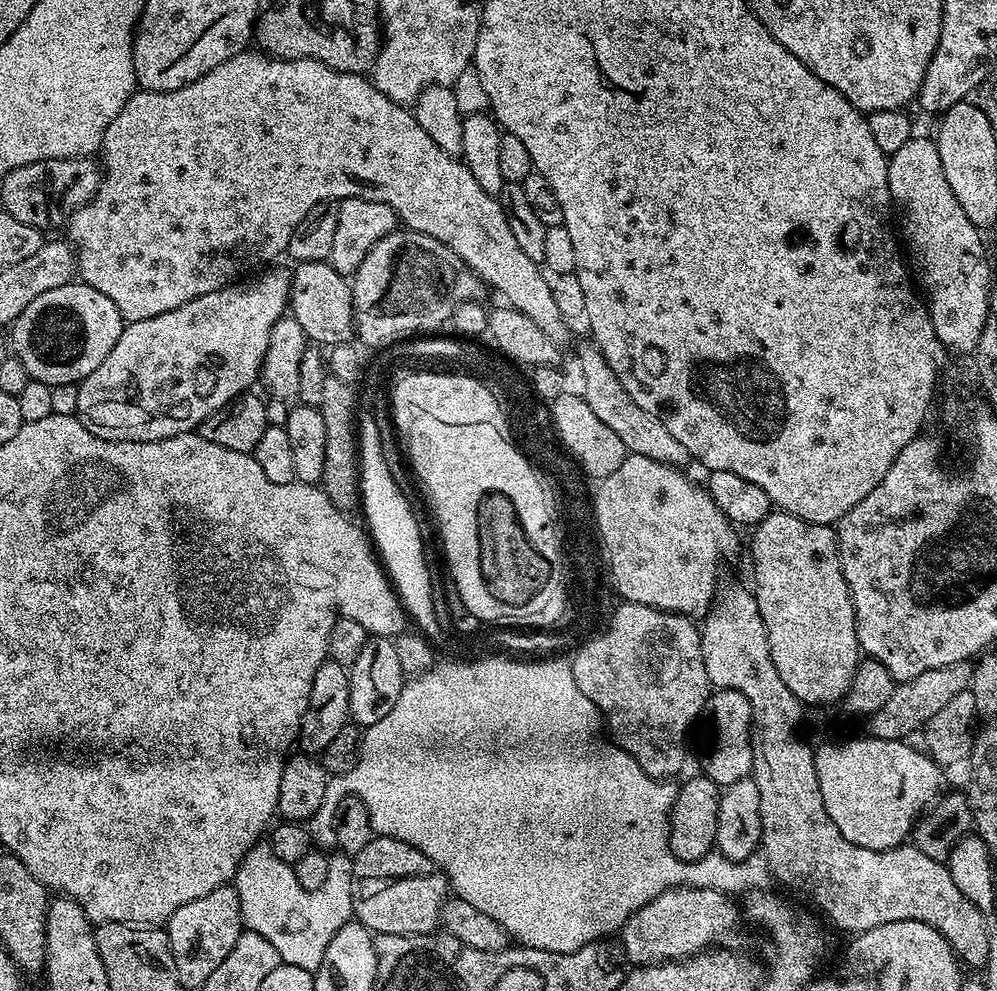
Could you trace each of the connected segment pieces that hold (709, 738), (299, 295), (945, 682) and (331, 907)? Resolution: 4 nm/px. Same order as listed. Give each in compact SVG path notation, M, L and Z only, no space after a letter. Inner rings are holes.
M738 690L709 691L700 715L694 721L694 748L700 751L699 771L721 789L752 775L752 711Z
M322 260L296 264L294 270L296 272L291 273L290 315L296 319L298 326L302 326L309 341L320 346L349 343L356 331L351 283L338 270L332 268L330 263Z
M967 660L954 662L950 666L938 666L938 670L926 670L926 674L918 674L918 678L910 678L897 683L894 694L882 706L882 710L874 710L872 716L867 717L867 735L883 740L907 741L921 731L925 724L943 710L950 698L958 698L958 694L969 691L972 682L973 665Z
M268 843L255 844L242 858L234 881L243 927L262 934L278 950L283 963L315 973L326 954L326 946L330 946L330 938L353 919L351 881L352 857L336 854L329 859L326 882L314 890L303 889L295 878L293 865L274 858L274 850L270 850Z

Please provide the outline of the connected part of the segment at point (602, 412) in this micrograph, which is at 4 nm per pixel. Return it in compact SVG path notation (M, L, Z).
M587 343L576 352L580 380L584 383L582 395L586 406L590 406L590 410L594 410L594 415L601 422L606 422L606 426L610 426L610 430L614 430L618 438L622 438L622 446L631 455L654 458L658 462L673 466L684 466L684 463L689 463L690 457L686 446L682 446L682 442L678 442L678 438L674 438L674 434L670 434L670 430L666 430L666 426L658 418L654 418L654 414L646 414L646 410L642 410L642 406L638 406L638 402L634 402L634 398L626 394L626 386L622 386L618 374L610 370L600 349L595 343Z

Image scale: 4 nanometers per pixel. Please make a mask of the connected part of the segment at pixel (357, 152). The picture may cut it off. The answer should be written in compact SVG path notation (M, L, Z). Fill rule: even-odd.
M245 50L234 54L226 62L214 66L214 70L202 74L202 78L178 90L133 92L126 106L118 110L114 122L110 122L104 135L103 152L100 185L92 199L68 217L66 236L78 253L79 279L94 290L98 290L98 294L106 294L106 298L110 298L114 306L118 306L125 321L145 320L158 314L166 314L170 310L178 310L178 306L186 306L186 302L194 302L194 298L202 298L202 294L210 294L214 290L225 288L241 274L257 266L267 265L264 263L274 259L279 252L280 255L287 253L290 234L294 234L294 226L298 226L298 222L302 222L302 218L306 218L306 214L314 210L314 206L350 198L366 198L370 202L382 202L390 206L390 210L396 212L397 221L407 231L426 234L454 250L454 254L458 254L458 258L462 258L462 262L466 262L468 268L477 272L489 289L497 288L508 299L505 301L511 307L526 314L526 318L534 318L534 323L555 344L567 345L568 324L560 313L560 304L556 301L551 286L544 281L545 273L541 265L534 263L519 248L518 241L514 239L514 233L510 231L510 225L506 223L506 218L502 214L499 199L486 194L486 190L478 186L474 174L470 174L470 170L464 165L463 159L448 156L446 150L436 145L434 138L430 138L430 134L426 134L426 130L418 126L415 115L405 105L394 104L390 98L386 98L386 94L379 92L367 75L358 72L339 72L337 68L311 60L308 56L303 56L300 60L277 60L275 56L259 50Z

